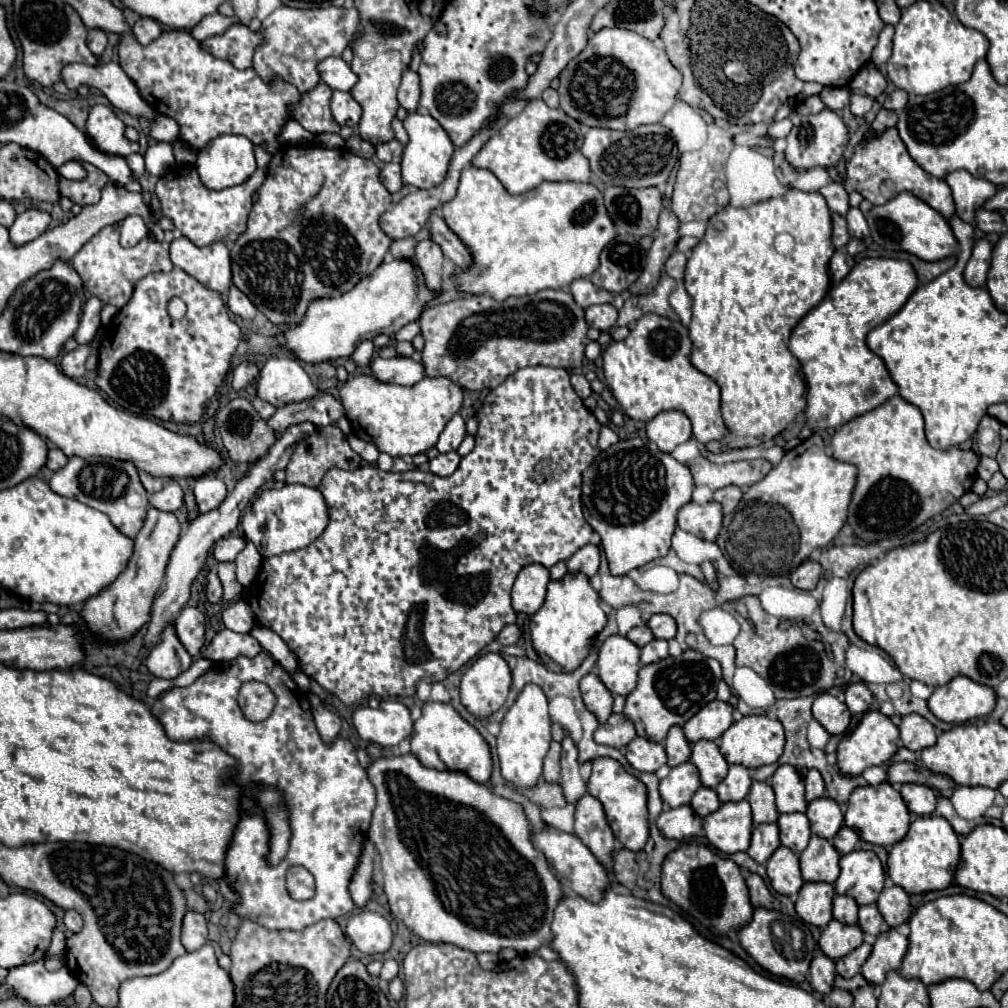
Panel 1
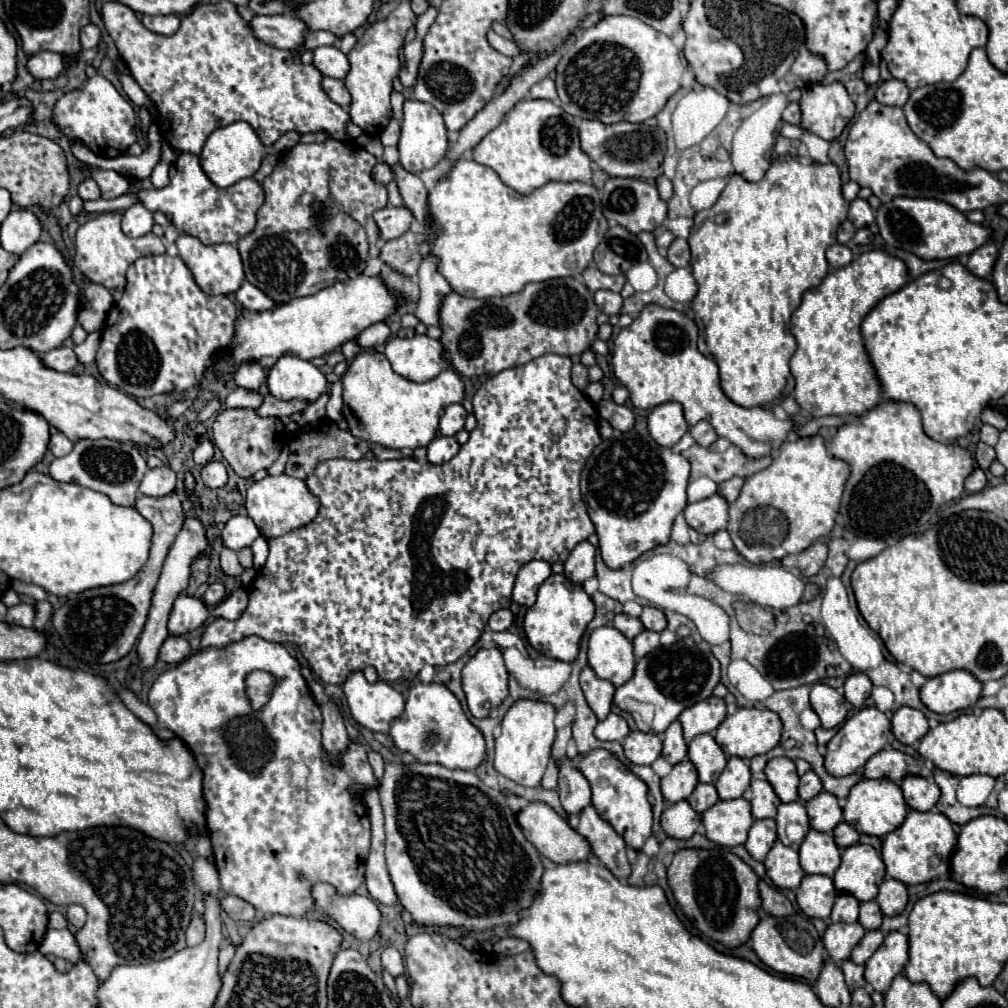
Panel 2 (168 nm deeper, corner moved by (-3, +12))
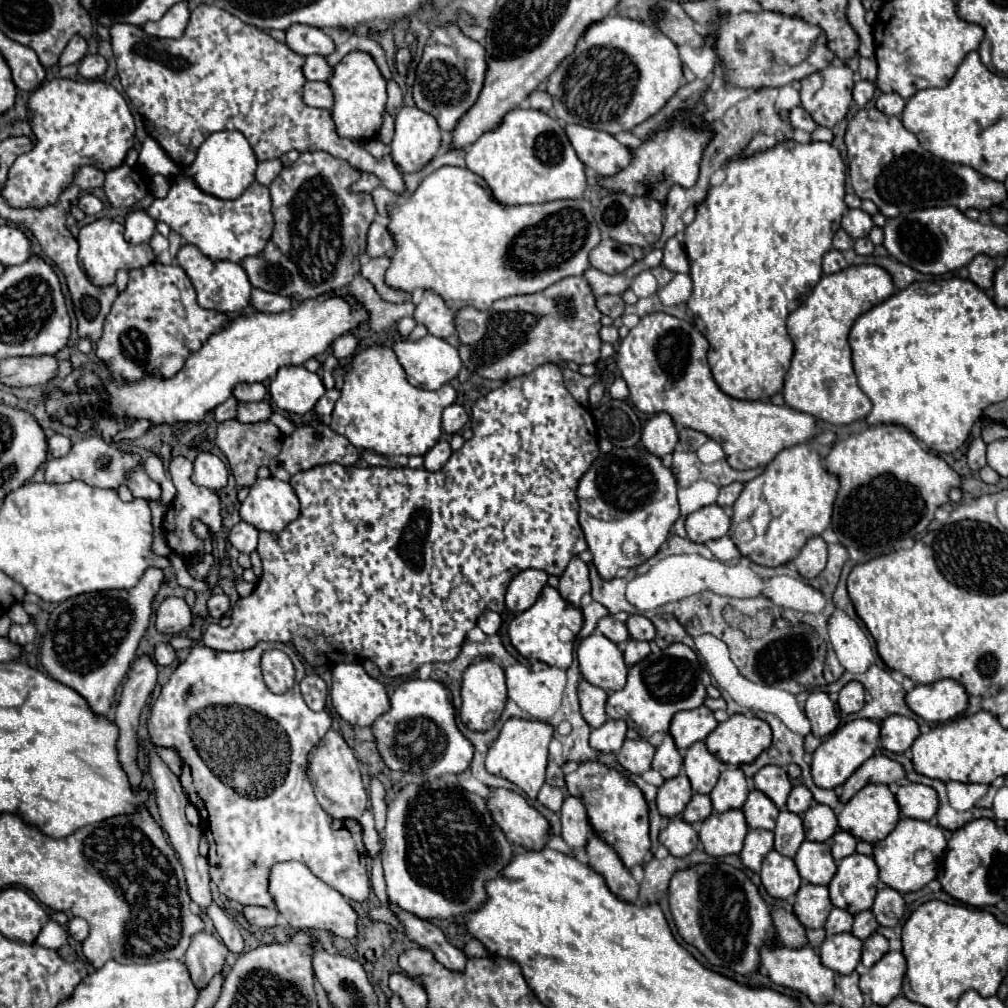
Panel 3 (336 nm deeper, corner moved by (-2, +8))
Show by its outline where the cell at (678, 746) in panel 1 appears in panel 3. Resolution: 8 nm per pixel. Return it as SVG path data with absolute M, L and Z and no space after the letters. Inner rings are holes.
M667 733L663 743L655 751L653 769L657 769L665 779L671 779L671 777L675 777L681 771L681 765L683 765L683 755L677 749L673 737Z

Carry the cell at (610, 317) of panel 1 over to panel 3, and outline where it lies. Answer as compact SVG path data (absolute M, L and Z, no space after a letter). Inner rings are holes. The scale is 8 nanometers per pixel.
M603 295L597 299L597 309L603 313L603 315L609 315L609 317L621 317L623 315L623 299L619 295Z

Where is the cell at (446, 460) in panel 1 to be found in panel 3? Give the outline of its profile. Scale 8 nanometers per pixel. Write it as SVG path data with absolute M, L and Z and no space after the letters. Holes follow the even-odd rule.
M441 439L431 451L425 453L425 469L427 471L439 471L451 457L451 447L449 447L449 441L447 439Z

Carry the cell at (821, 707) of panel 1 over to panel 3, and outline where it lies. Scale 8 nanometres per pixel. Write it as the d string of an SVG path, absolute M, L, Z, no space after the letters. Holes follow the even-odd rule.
M813 691L805 703L805 715L811 721L811 733L825 737L839 727L839 715L835 703L823 691Z

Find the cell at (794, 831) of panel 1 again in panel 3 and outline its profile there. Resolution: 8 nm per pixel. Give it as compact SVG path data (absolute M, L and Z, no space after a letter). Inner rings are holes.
M787 809L781 811L777 817L777 825L775 825L775 851L783 853L787 857L795 857L795 853L803 841L805 841L805 831L803 831L801 817ZM783 835L791 835L787 845L781 843Z

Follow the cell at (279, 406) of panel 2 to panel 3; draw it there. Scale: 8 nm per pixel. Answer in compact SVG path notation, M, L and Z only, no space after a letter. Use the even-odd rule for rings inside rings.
M257 401L257 403L239 403L239 415L237 421L243 423L259 423L267 421L273 415L273 409L267 401Z

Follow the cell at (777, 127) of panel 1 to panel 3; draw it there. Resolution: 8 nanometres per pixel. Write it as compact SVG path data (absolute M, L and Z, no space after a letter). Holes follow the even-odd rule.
M793 107L789 111L789 123L791 123L793 129L803 129L807 133L811 133L817 127L815 121L811 119L811 115L803 107Z

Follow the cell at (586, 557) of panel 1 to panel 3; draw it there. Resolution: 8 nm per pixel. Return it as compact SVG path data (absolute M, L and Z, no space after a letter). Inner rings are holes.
M573 557L565 569L565 573L559 577L559 593L565 601L579 605L581 597L591 589L589 581L589 569L585 561L579 557Z

